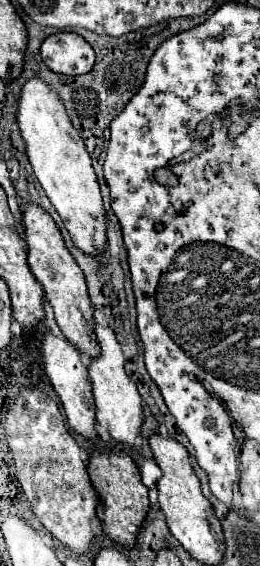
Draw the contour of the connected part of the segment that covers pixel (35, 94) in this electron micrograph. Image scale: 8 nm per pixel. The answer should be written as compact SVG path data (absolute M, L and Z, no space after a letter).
M33 78L21 90L17 122L21 136L27 142L27 156L33 172L61 216L65 228L69 230L73 244L91 258L101 256L107 246L107 214L99 180L91 166L91 156L83 144L83 138L73 128L63 102L59 96L55 96L55 92L51 92L51 88L47 88L47 84L41 84L39 78Z

